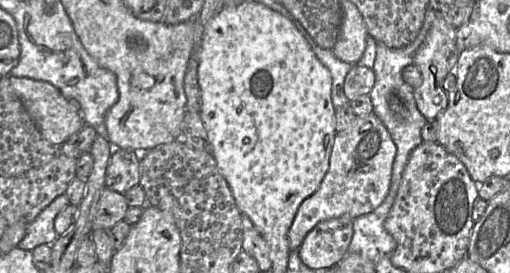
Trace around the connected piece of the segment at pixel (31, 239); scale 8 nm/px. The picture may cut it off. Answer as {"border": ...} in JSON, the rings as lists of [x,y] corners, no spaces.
{"border":[[[62,194],[52,201],[27,227],[24,238],[17,245],[23,250],[31,252],[39,245],[51,245],[57,238],[54,228],[55,218],[58,213],[70,204],[67,196]]]}

